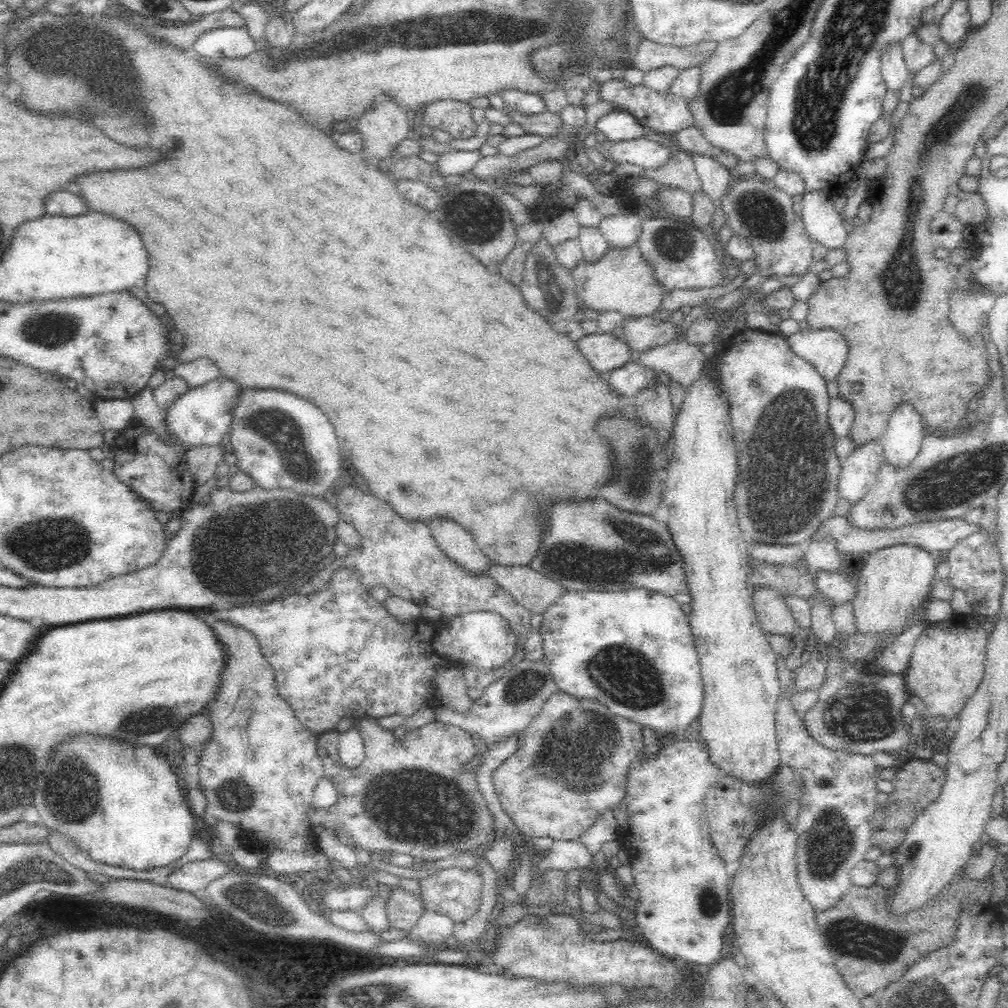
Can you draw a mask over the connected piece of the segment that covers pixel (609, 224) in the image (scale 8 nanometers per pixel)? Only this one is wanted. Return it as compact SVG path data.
M637 212L604 217L598 229L609 244L609 250L622 252L622 250L637 246L642 234L642 219L643 215Z

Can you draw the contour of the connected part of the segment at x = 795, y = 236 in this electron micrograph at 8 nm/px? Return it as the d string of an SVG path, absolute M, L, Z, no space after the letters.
M760 175L732 178L724 194L718 198L718 208L722 210L726 226L733 232L733 236L743 238L753 248L754 268L764 281L768 278L780 279L794 273L805 274L805 268L810 266L812 250L815 242L810 239L803 218L798 218L794 210L794 199L788 193L780 190L773 179L766 179Z

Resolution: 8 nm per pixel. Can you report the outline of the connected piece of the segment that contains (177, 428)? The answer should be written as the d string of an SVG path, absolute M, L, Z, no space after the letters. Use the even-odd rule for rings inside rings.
M223 374L201 385L191 386L163 412L165 425L168 425L186 445L190 445L190 448L220 444L222 438L231 432L232 420L236 416L236 408L240 406L245 389L236 379Z

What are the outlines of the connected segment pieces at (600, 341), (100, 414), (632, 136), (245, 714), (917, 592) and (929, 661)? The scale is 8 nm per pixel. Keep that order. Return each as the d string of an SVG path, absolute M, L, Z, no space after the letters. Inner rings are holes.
M612 332L586 334L578 340L578 345L588 361L605 373L624 364L632 364L635 360L636 353L628 341L622 336L616 337Z
M95 398L92 403L103 431L122 430L135 414L131 398Z
M614 110L606 119L596 123L596 131L606 135L610 143L626 143L639 140L647 135L650 131L648 127L640 123L632 114Z
M216 620L212 626L215 628L218 635L220 635L220 639L224 639L224 643L228 645L228 649L230 649L232 656L230 656L228 668L223 671L224 676L222 677L226 680L223 686L224 692L221 692L220 700L216 702L216 710L214 710L212 714L208 714L208 718L212 721L212 727L214 727L214 731L216 731L216 736L214 736L214 740L206 746L206 750L199 754L199 784L206 795L208 804L204 816L199 819L199 823L204 824L206 827L214 828L214 822L216 822L218 818L220 820L228 820L230 823L233 823L234 826L238 827L240 831L246 831L246 833L251 834L253 840L249 847L252 848L261 847L265 844L265 846L277 846L277 848L288 850L300 850L304 847L308 847L308 849L316 851L307 844L310 836L310 834L307 834L308 826L301 823L303 814L312 807L311 796L313 788L316 786L317 780L325 775L322 761L316 754L316 734L304 728L302 723L296 718L291 707L278 697L276 689L274 689L273 676L271 670L269 670L269 664L265 661L264 655L262 654L260 643L256 638L256 633L252 633L252 630L249 630L246 626L243 626L243 624L233 622L233 620Z
M900 541L876 547L862 558L854 574L859 597L852 606L856 612L859 631L892 630L900 628L904 620L920 607L935 584L939 561L926 545Z
M956 612L944 621L931 622L924 632L920 633L908 664L906 683L909 684L910 694L918 696L926 704L926 714L930 720L941 718L952 724L976 693L983 679L989 638L990 635L984 631L976 617L971 614L959 615Z

